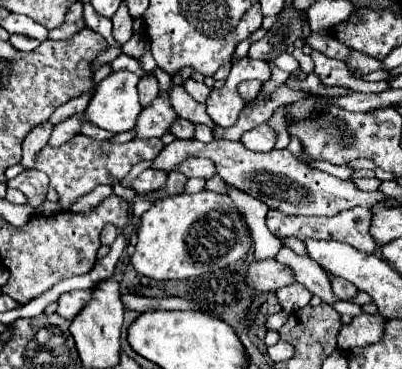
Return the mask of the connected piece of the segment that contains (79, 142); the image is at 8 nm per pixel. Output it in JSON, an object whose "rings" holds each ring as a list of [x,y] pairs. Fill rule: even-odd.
{"rings":[[[75,135],[61,147],[43,147],[35,157],[35,169],[43,171],[49,177],[49,187],[57,191],[59,205],[63,211],[67,211],[79,197],[95,189],[95,185],[119,183],[133,165],[137,165],[139,161],[153,161],[163,147],[165,145],[161,139],[133,139],[127,143],[111,143],[97,141],[85,135]]]}

